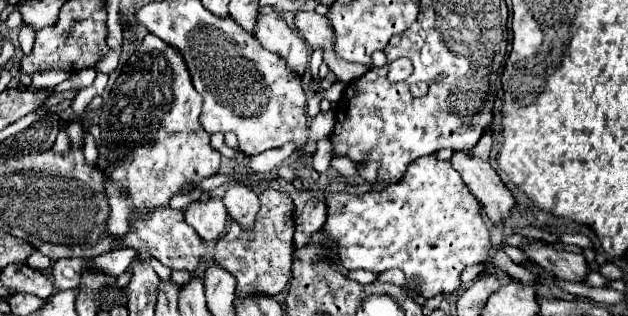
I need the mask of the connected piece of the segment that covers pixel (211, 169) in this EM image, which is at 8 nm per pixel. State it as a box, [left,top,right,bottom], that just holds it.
[96,34,220,238]

